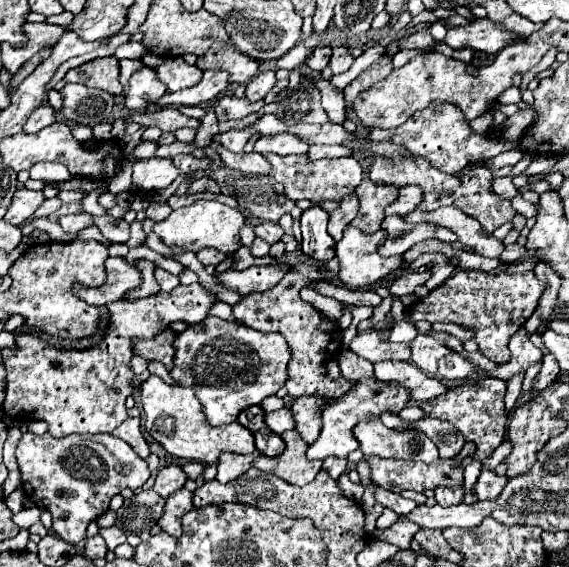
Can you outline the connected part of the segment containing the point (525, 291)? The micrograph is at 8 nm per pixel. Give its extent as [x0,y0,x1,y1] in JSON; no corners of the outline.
[412,270,546,364]

